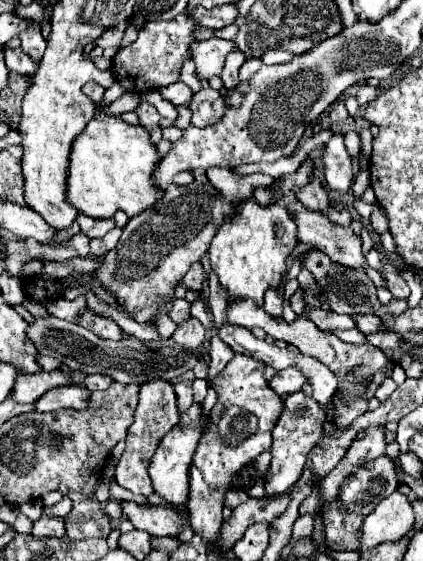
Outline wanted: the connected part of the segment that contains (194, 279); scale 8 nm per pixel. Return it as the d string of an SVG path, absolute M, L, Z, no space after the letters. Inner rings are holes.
M196 262L196 264L192 264L192 268L184 274L184 278L180 280L180 284L188 286L188 290L192 290L192 292L198 292L198 290L202 288L202 280L204 280L204 278L206 278L206 276L204 276L204 272L202 272L202 264Z

